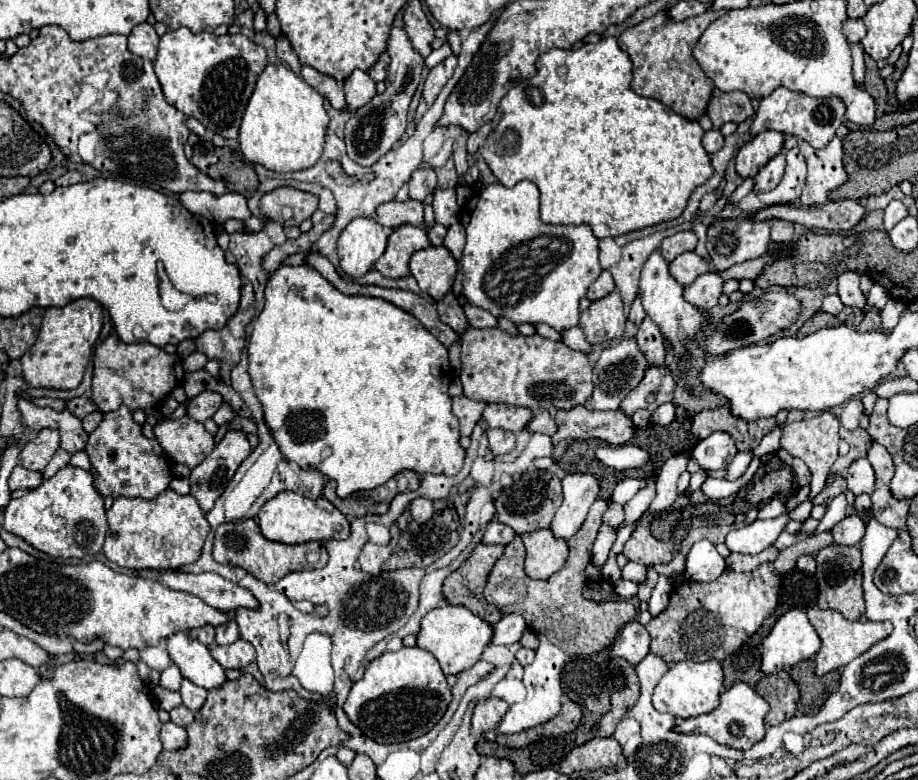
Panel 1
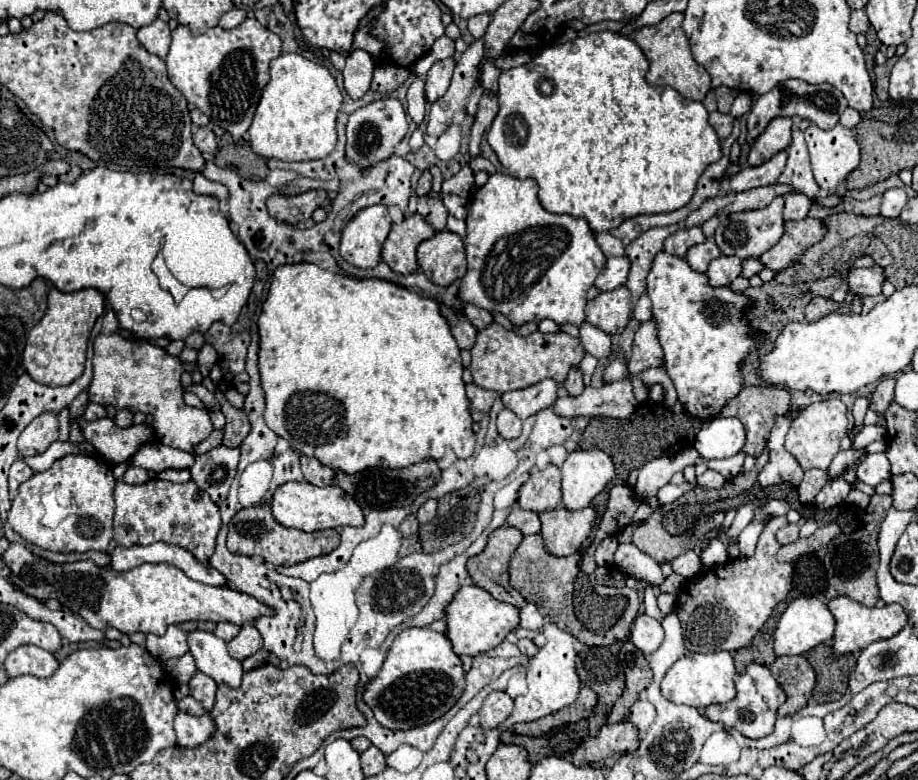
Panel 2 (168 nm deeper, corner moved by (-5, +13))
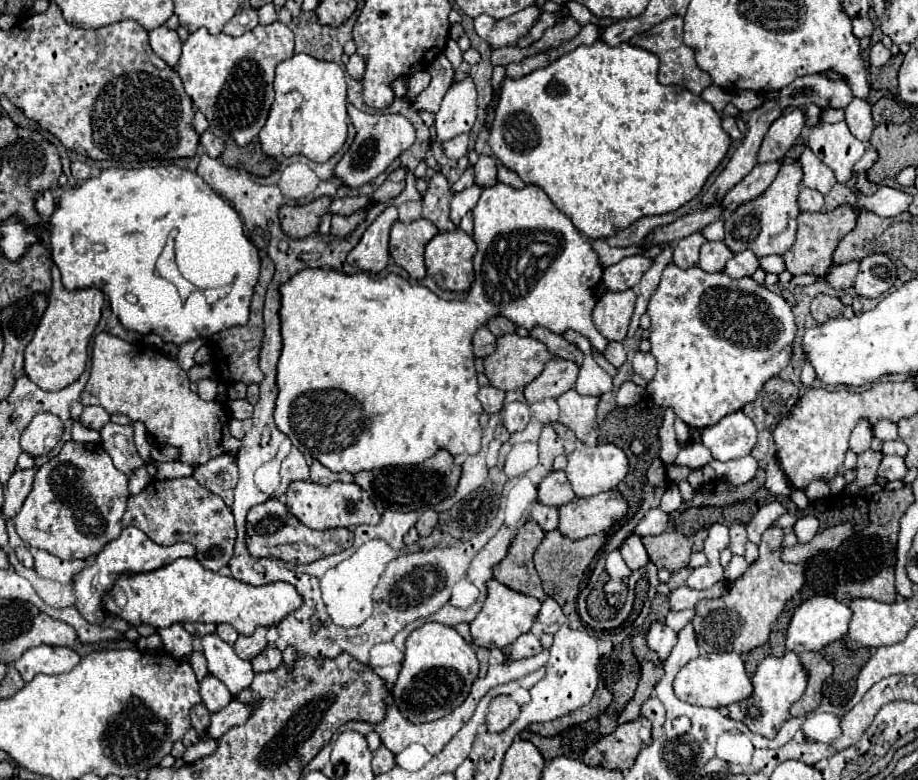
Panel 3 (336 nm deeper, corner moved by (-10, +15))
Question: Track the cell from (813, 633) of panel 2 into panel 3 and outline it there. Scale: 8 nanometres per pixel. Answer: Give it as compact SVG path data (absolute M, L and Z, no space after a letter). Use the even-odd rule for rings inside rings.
M815 595L807 601L803 601L791 621L789 621L789 629L787 629L787 649L793 653L803 653L803 651L821 651L825 645L843 639L847 635L847 623L851 619L851 609L845 603L835 601L829 595Z

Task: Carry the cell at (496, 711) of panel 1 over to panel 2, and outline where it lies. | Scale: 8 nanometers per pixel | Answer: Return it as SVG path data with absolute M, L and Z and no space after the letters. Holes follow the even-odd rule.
M492 691L480 709L480 725L482 729L496 729L500 723L504 723L514 709L514 701L504 691Z

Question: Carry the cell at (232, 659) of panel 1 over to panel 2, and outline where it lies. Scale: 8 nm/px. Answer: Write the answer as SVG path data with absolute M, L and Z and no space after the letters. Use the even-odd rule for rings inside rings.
M254 625L242 627L240 633L232 641L228 641L228 653L238 661L244 661L246 657L254 655L258 649L262 649L262 635Z

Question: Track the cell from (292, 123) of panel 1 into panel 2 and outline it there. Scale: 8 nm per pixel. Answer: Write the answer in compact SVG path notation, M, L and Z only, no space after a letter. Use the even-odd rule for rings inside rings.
M282 53L270 63L270 83L250 125L250 145L256 155L280 161L312 161L328 157L336 147L336 117L342 93L330 71L300 53Z

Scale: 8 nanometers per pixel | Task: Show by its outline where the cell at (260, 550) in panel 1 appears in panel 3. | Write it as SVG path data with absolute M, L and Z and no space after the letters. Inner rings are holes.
M269 499L261 505L255 505L247 513L247 551L251 557L277 557L287 563L311 563L321 557L339 553L343 549L349 549L353 545L353 533L345 527L337 529L325 529L325 531L313 531L305 527L299 519L295 519L285 503L279 499Z

